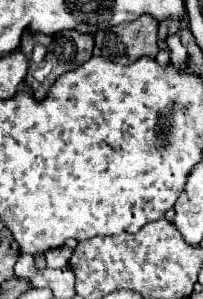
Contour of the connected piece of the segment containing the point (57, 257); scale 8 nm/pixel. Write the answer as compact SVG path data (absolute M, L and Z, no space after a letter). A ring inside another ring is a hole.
M64 245L60 249L48 251L46 253L46 263L48 263L48 267L64 267L64 265L68 265L70 255L72 255L72 249L68 245Z

